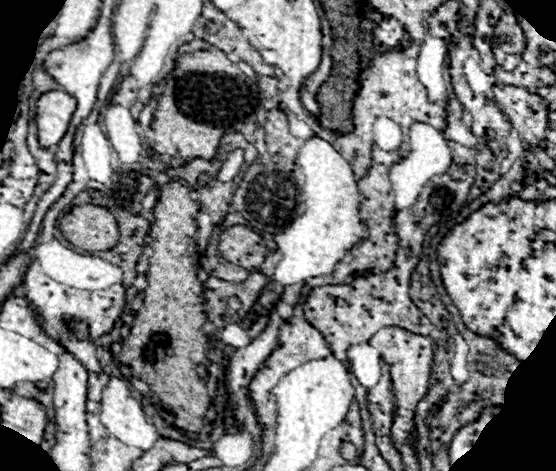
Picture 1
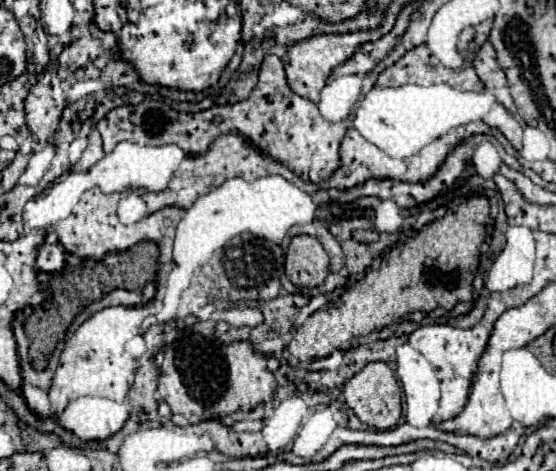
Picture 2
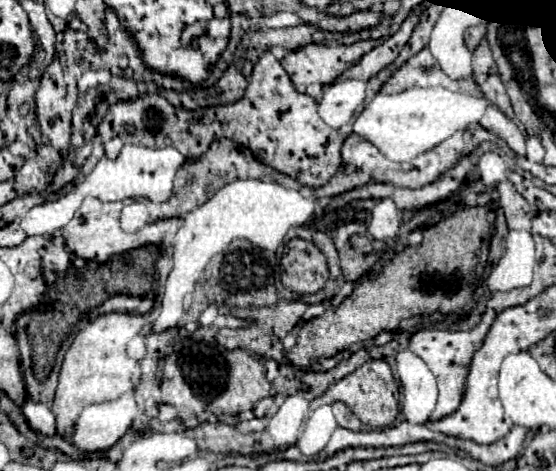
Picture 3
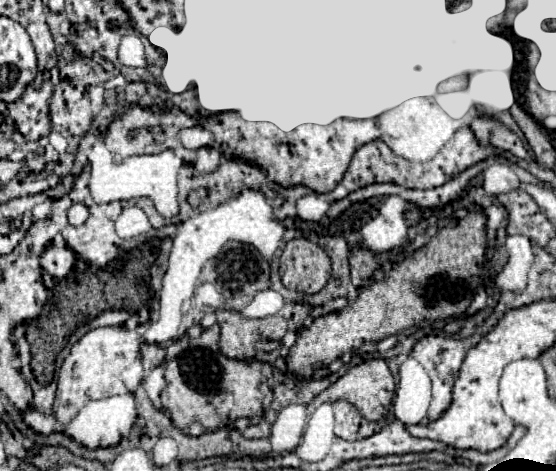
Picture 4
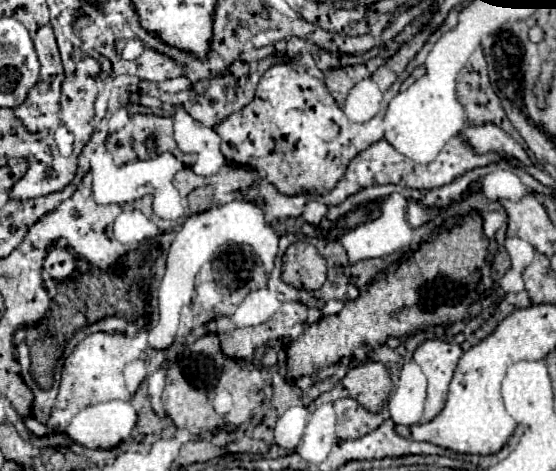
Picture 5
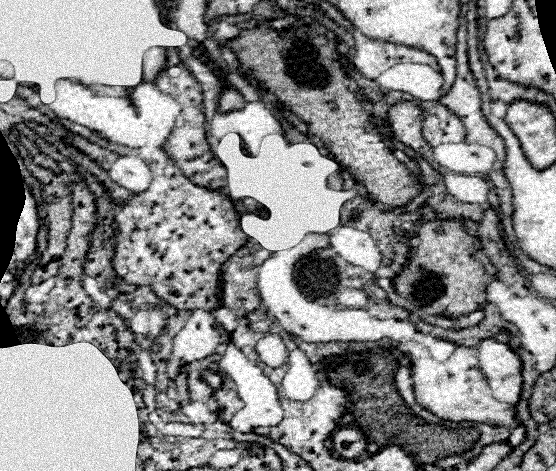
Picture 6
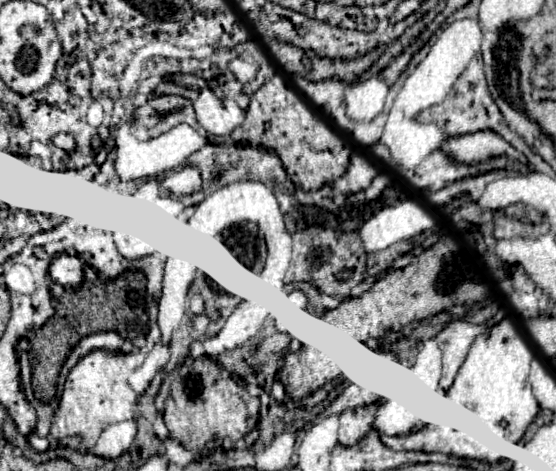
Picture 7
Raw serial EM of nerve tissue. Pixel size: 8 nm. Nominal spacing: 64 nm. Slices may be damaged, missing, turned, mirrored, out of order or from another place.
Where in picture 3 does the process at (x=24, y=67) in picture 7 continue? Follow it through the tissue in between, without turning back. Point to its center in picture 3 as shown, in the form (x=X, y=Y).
(x=4, y=41)

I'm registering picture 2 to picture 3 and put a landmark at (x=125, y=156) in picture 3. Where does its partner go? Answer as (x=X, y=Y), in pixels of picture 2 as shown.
(x=123, y=154)

